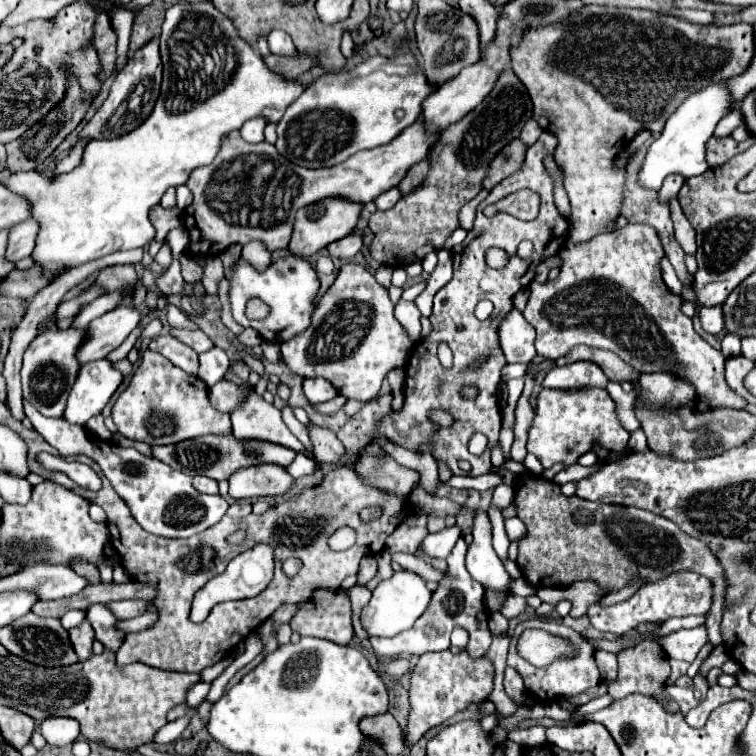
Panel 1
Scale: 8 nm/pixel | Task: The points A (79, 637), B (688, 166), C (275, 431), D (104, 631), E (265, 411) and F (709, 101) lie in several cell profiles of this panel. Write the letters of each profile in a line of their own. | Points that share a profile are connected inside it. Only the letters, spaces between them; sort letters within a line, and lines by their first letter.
A
B F
C E
D

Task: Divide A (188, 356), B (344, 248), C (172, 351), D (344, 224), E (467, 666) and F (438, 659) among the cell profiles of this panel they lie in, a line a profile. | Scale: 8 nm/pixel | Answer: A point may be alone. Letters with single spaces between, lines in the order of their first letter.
A C
B
D
E F

